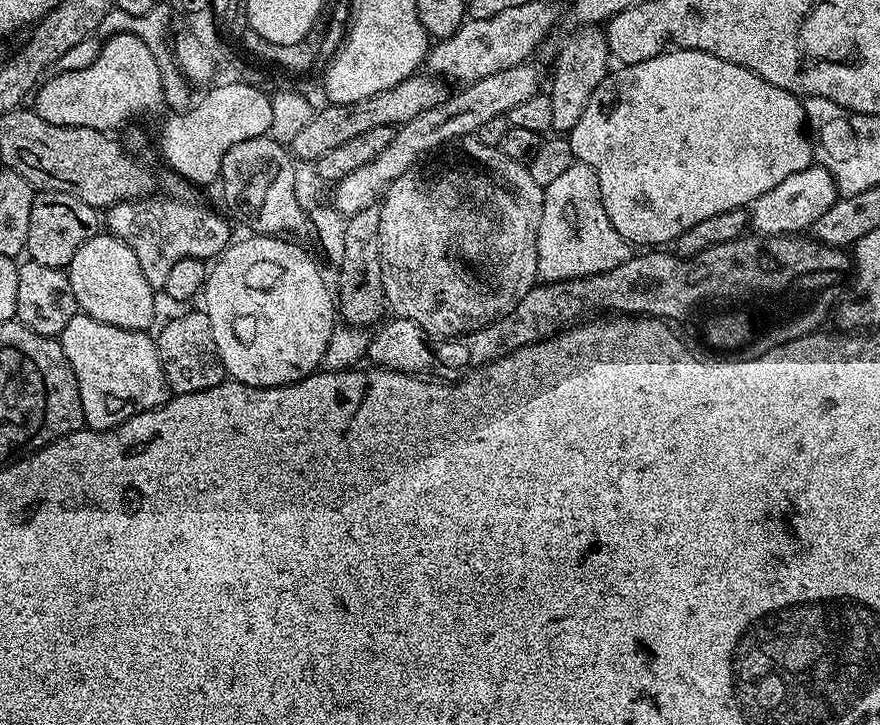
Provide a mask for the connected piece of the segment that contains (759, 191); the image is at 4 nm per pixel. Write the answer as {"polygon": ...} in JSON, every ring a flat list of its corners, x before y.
{"polygon":[[689,48,665,50,646,62,625,64,617,67,590,94,590,102,586,102,586,110,582,110,582,118,578,118,578,126,574,126,566,138,572,147,573,157,581,164,588,164,594,174,598,174,598,186,602,194,602,206,606,210,606,218,610,218,610,226,622,234,622,238,633,246,668,246,677,240,690,226,698,226,698,222,706,222,706,218,714,218,714,214,722,214,726,210,751,206,766,190,774,190,782,178,789,174,798,174,802,170,813,167,814,149,806,135,806,121,801,97,792,92,782,90,766,78,758,78,750,70,738,66,734,62,726,62,714,54,706,54]]}

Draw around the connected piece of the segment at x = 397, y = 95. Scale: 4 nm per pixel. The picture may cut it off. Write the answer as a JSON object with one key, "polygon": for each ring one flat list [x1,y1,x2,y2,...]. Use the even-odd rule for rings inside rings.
{"polygon":[[417,74,398,82,398,86,390,86,390,90,382,90,382,94,370,94,370,98,362,98,362,102,328,104,321,112,313,111,309,115,306,126,302,126,298,134,294,134,290,142,290,151,297,161,314,162,322,158,326,150,334,150,334,146,350,142,350,138,362,134,362,130,370,130,374,126,399,126,410,122,410,118,418,118,418,114,448,99,450,92,444,87,446,84,443,79,431,74]]}

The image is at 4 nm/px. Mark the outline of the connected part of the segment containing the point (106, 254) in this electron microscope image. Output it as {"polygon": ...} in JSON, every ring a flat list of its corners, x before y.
{"polygon":[[111,234,90,238,90,242,74,254,66,273,83,315,122,330,142,332,151,329,156,320,157,293,150,282,146,282,146,274,142,274,142,266,138,266,138,258,134,258,134,250,130,250,126,242]]}

